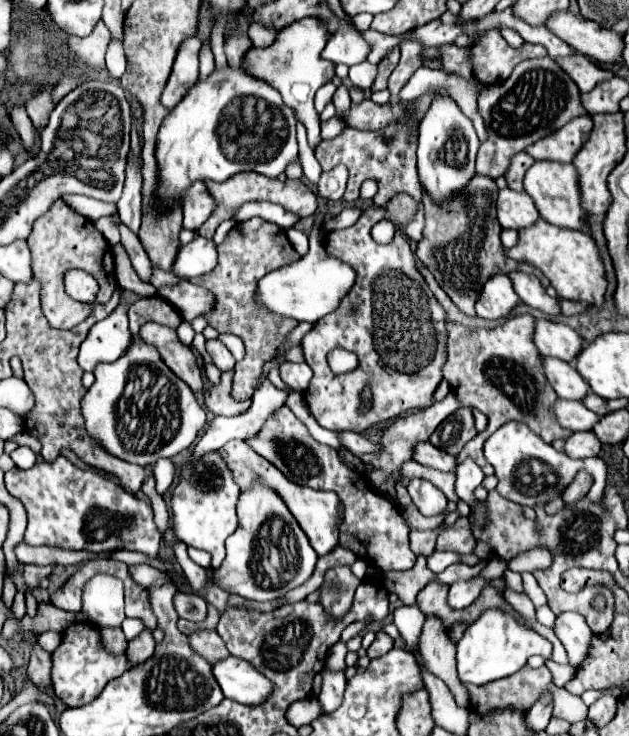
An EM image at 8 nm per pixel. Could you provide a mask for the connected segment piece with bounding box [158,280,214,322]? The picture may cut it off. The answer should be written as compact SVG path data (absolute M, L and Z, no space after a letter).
M182 280L176 286L160 288L158 294L176 306L186 322L192 322L194 318L204 316L214 308L214 294L202 286L190 284L188 280Z

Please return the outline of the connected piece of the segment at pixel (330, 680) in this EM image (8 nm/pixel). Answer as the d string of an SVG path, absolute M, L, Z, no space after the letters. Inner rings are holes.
M328 668L322 670L322 692L320 692L320 702L324 712L332 712L342 704L342 694L346 686L346 676L344 672L332 672Z

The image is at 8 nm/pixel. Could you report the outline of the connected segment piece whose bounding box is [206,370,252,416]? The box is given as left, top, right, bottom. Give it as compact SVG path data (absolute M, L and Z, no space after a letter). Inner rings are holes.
M234 370L224 372L222 374L222 382L218 386L214 386L212 390L206 390L206 406L216 415L237 416L240 412L244 412L252 403L251 399L236 402L230 396L232 376L234 376Z

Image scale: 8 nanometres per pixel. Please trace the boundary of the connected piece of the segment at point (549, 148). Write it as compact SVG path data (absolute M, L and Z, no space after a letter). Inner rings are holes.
M588 114L578 116L570 120L566 126L562 126L560 130L556 130L554 134L550 134L548 138L542 138L540 142L528 146L526 152L534 160L552 160L552 162L568 164L572 162L574 154L584 146L586 138L590 136L592 124L594 122Z

